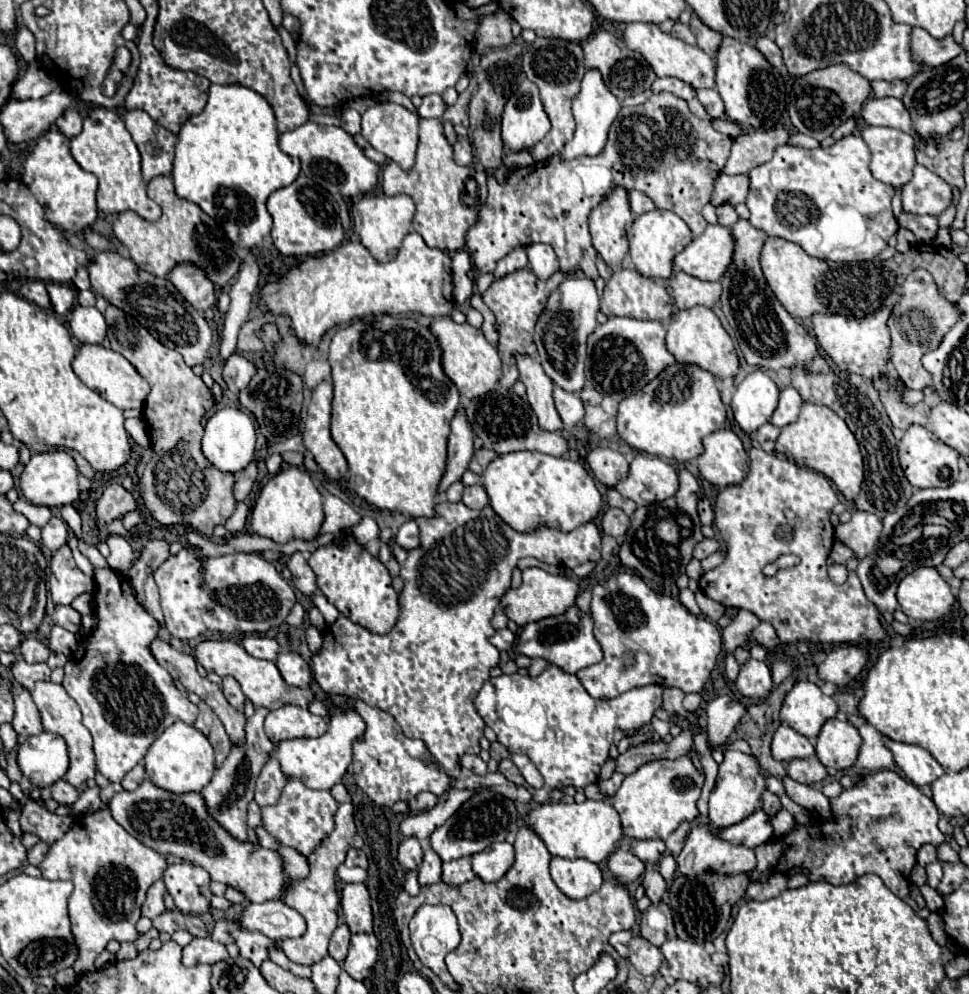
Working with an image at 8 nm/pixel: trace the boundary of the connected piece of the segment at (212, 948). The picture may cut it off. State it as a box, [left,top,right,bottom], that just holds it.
[182,938,228,966]

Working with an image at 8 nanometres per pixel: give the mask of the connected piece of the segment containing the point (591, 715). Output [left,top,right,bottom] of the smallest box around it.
[476,664,664,804]

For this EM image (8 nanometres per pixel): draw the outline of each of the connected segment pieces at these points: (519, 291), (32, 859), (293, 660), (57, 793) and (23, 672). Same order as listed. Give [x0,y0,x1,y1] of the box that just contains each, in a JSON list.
[[484,268,564,390],[28,842,50,866],[276,652,312,688],[52,778,78,806],[12,658,50,690]]

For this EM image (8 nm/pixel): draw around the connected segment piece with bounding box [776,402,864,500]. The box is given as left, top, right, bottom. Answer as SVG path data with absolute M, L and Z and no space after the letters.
M804 402L800 408L800 418L780 430L780 436L776 438L776 450L790 456L798 466L808 466L830 478L846 500L854 500L858 496L864 480L860 446L846 422L832 408Z

